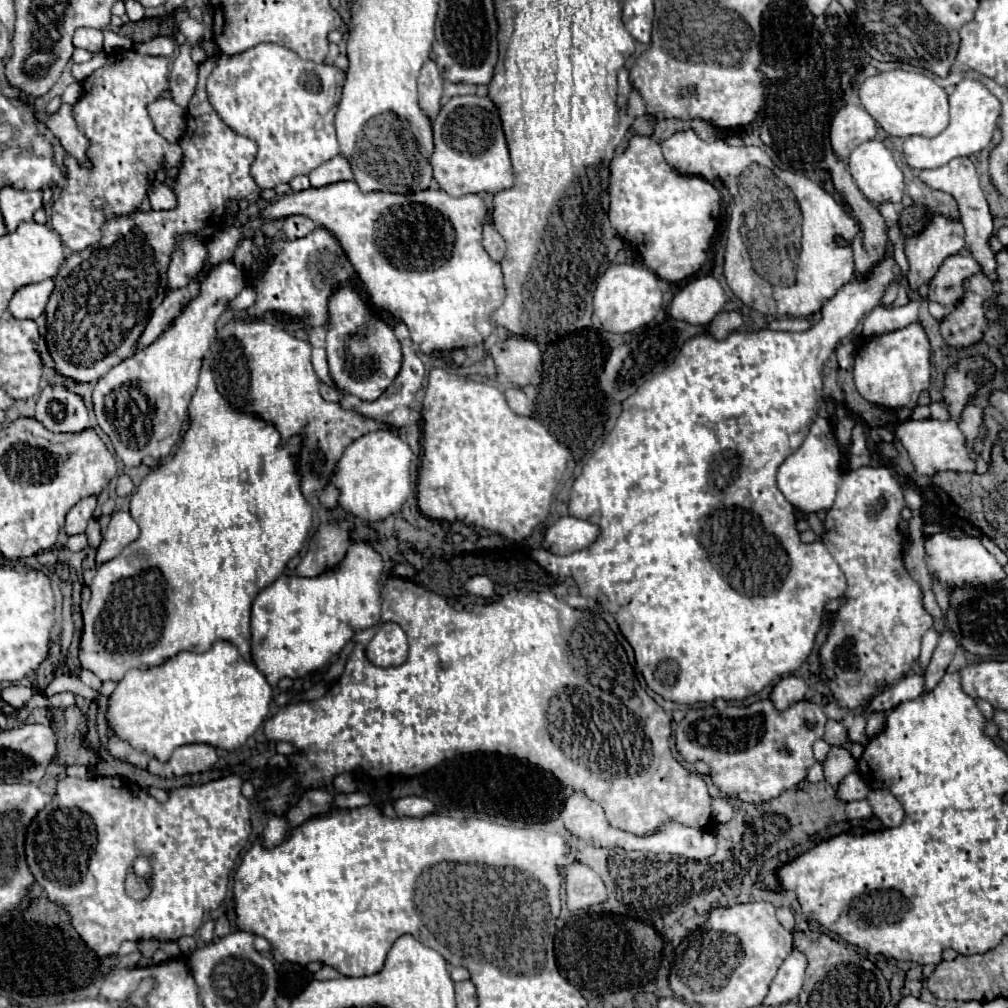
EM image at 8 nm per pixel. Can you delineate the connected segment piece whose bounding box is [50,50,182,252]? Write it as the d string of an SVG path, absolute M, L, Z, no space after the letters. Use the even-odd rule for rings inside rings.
M136 50L116 52L116 54L108 56L108 60L102 68L92 72L92 76L88 76L82 82L82 88L84 88L82 98L74 106L74 118L76 118L76 124L82 130L82 134L90 140L88 156L90 156L94 168L86 170L70 156L64 160L64 166L68 170L68 182L62 188L60 196L54 200L52 218L50 218L54 232L62 238L62 246L68 252L82 252L82 250L90 248L90 244L96 244L100 240L100 226L108 216L114 216L114 214L120 216L120 214L134 212L142 204L142 200L148 192L148 186L152 184L154 174L158 172L160 164L166 164L166 168L172 168L182 162L180 146L168 144L154 130L154 124L146 110L146 106L150 102L154 102L156 98L160 98L162 94L168 92L168 60L166 58L142 56ZM96 198L106 200L106 206L94 208L92 202Z

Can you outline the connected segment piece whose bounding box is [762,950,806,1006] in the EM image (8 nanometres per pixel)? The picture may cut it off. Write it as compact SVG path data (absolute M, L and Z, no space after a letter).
M792 950L790 956L778 968L778 974L774 976L762 1004L780 1006L780 1004L796 1000L804 982L804 970L806 970L806 956L798 950Z

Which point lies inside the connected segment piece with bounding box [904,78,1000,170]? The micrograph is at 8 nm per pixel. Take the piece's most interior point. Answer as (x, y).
(974, 112)

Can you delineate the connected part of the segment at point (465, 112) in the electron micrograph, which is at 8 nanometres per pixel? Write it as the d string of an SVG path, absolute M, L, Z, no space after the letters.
M454 96L434 120L434 154L430 158L434 180L450 196L498 194L512 186L514 172L502 122L490 98Z

